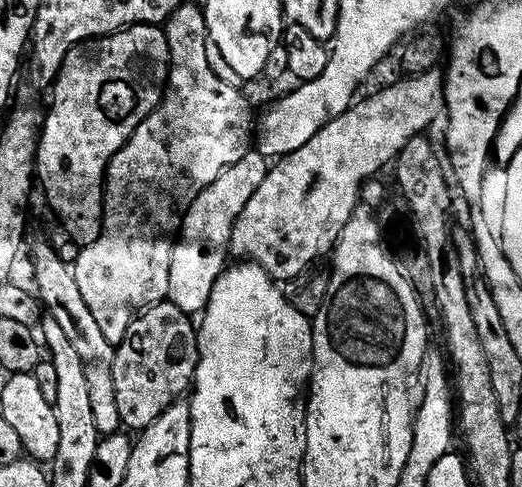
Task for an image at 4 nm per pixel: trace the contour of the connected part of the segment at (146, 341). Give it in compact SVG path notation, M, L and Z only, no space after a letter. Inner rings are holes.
M170 300L144 309L115 351L113 387L117 389L117 411L123 425L128 430L142 431L161 419L163 412L192 388L198 365L196 322Z

